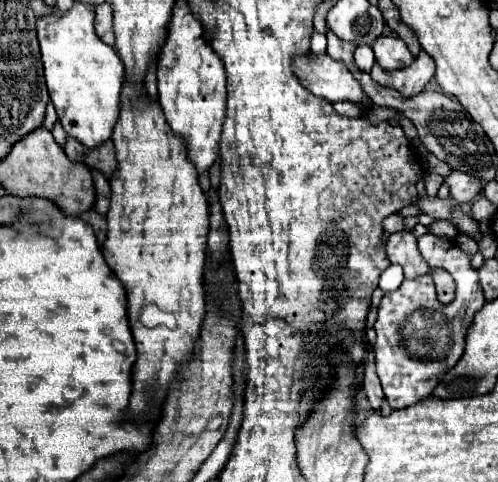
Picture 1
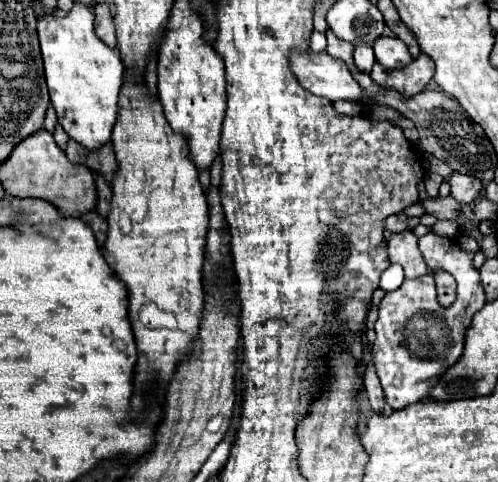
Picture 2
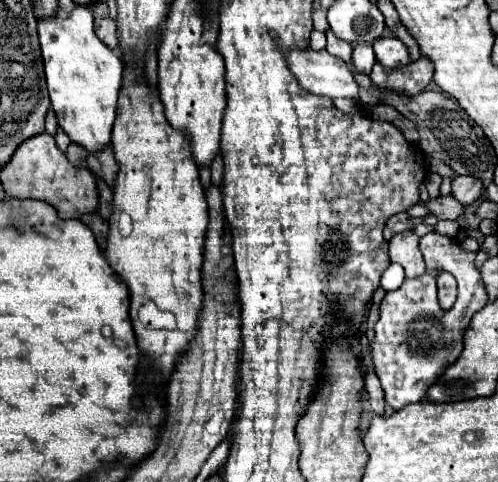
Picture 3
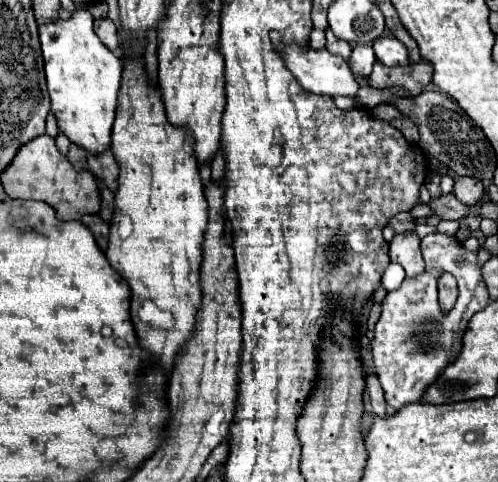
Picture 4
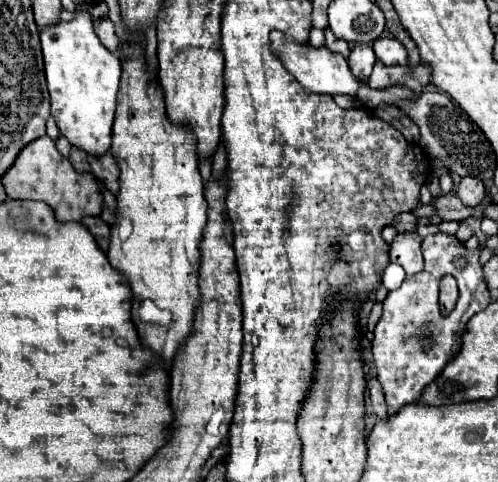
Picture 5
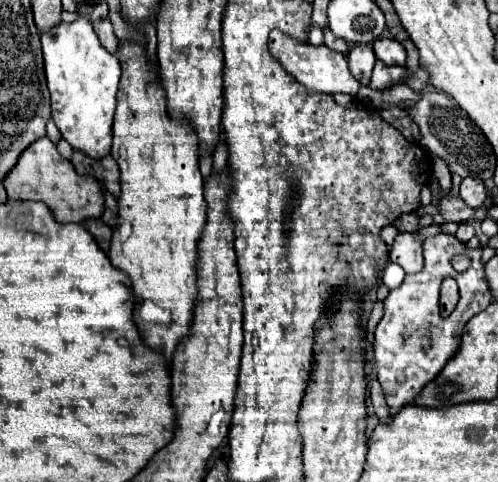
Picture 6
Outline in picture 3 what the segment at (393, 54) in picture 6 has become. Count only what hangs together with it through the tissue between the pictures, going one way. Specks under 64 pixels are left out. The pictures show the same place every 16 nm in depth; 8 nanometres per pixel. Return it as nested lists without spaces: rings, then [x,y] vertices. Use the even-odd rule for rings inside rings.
[[[378,38],[374,42],[374,52],[376,52],[376,60],[386,68],[398,68],[410,64],[408,50],[398,38]]]

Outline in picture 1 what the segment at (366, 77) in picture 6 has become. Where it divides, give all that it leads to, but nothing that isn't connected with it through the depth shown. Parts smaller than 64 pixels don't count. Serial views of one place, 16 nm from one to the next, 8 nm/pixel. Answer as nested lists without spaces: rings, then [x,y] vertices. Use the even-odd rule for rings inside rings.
[[[356,46],[354,50],[354,62],[358,66],[358,70],[362,72],[370,72],[372,64],[374,64],[374,52],[370,46]]]

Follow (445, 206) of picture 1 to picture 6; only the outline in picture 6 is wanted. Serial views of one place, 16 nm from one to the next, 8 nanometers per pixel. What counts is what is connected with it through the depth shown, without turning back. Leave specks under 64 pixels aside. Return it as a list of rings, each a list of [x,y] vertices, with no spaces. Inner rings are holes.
[[[452,174],[452,190],[450,194],[446,194],[442,200],[440,200],[440,214],[446,218],[446,222],[468,222],[474,218],[474,210],[468,208],[464,204],[464,200],[460,200],[458,190],[462,178],[457,174]]]

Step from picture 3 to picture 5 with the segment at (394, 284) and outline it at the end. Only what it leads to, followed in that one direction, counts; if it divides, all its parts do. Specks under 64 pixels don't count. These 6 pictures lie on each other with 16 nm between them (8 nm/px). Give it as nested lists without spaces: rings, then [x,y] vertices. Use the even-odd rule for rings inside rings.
[[[390,262],[390,264],[386,266],[386,270],[382,272],[382,284],[384,284],[388,290],[394,290],[394,288],[398,288],[398,286],[402,284],[404,276],[406,276],[406,274],[404,274],[402,266]]]

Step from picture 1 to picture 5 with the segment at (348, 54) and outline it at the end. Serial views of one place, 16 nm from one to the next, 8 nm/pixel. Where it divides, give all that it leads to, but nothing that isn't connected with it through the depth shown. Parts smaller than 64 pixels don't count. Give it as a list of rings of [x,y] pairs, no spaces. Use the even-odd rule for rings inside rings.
[[[324,28],[324,36],[326,36],[326,48],[328,48],[328,50],[332,50],[332,52],[340,52],[340,54],[344,54],[344,56],[348,58],[348,54],[350,54],[348,42],[336,38],[336,36],[332,34],[330,28]]]

